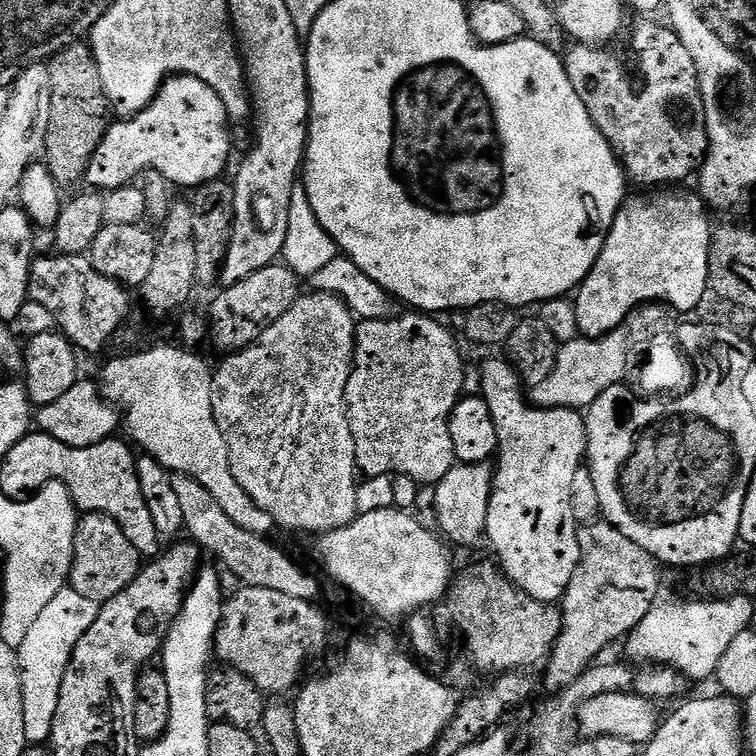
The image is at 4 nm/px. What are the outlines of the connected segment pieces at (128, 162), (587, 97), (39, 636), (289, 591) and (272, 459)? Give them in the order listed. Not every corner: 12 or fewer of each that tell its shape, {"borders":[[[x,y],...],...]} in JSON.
{"borders":[[[179,74],[109,123],[86,177],[177,189],[221,179],[230,121],[215,88]],[[632,32],[644,85],[604,46],[564,69],[631,183],[679,185],[708,154],[694,58]],[[66,586],[18,649],[29,745],[52,739],[66,666],[100,605]],[[173,475],[184,527],[241,585],[319,601],[320,584],[242,530],[193,476]],[[301,294],[212,409],[277,529],[356,519],[357,317]]]}

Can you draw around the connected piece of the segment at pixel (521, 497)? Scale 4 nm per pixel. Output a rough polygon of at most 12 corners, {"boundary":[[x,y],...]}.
{"boundary":[[479,365],[497,428],[486,540],[556,604],[580,565],[570,486],[588,425]]}

